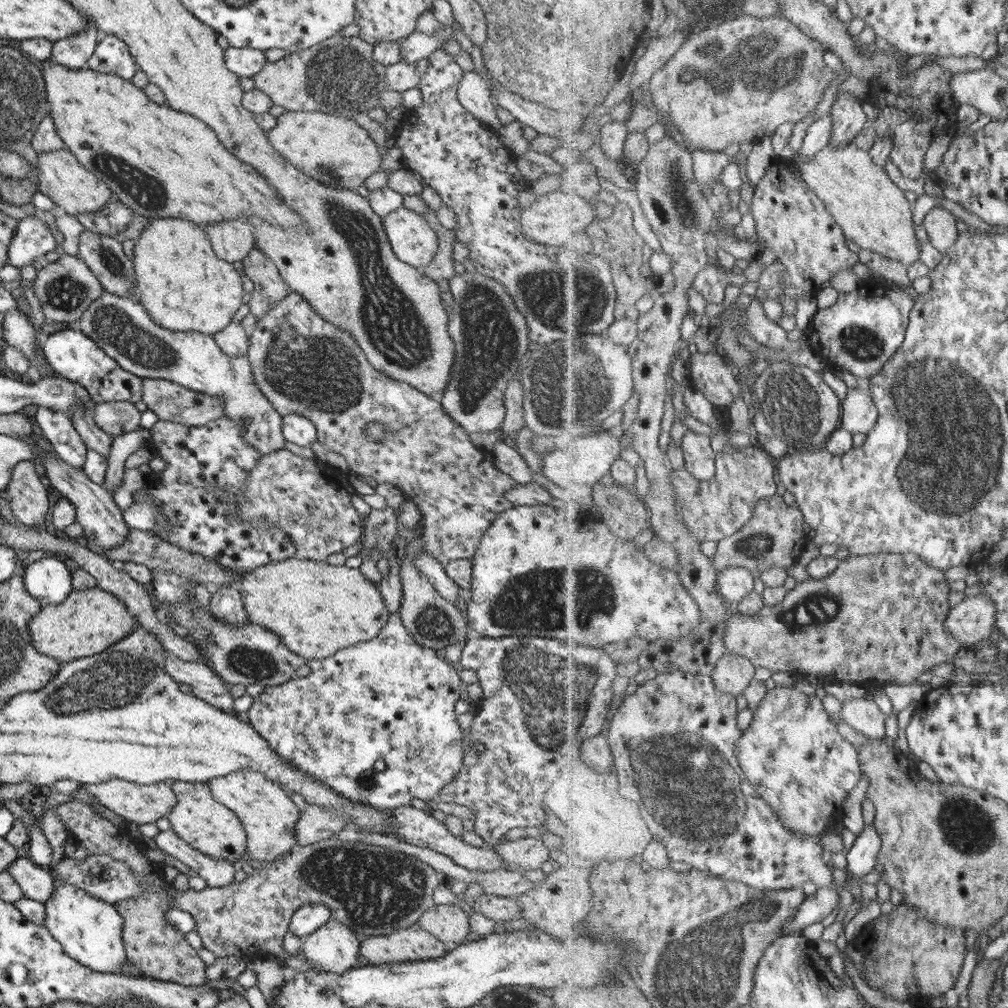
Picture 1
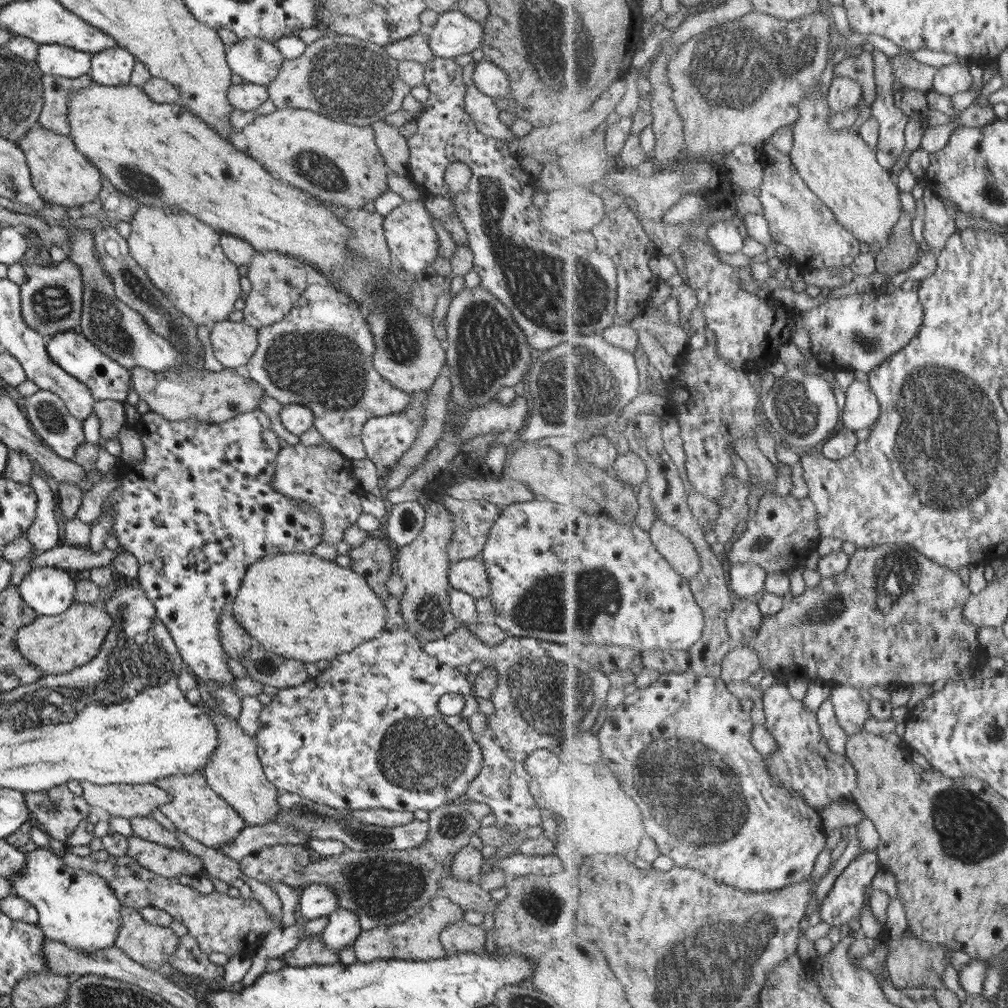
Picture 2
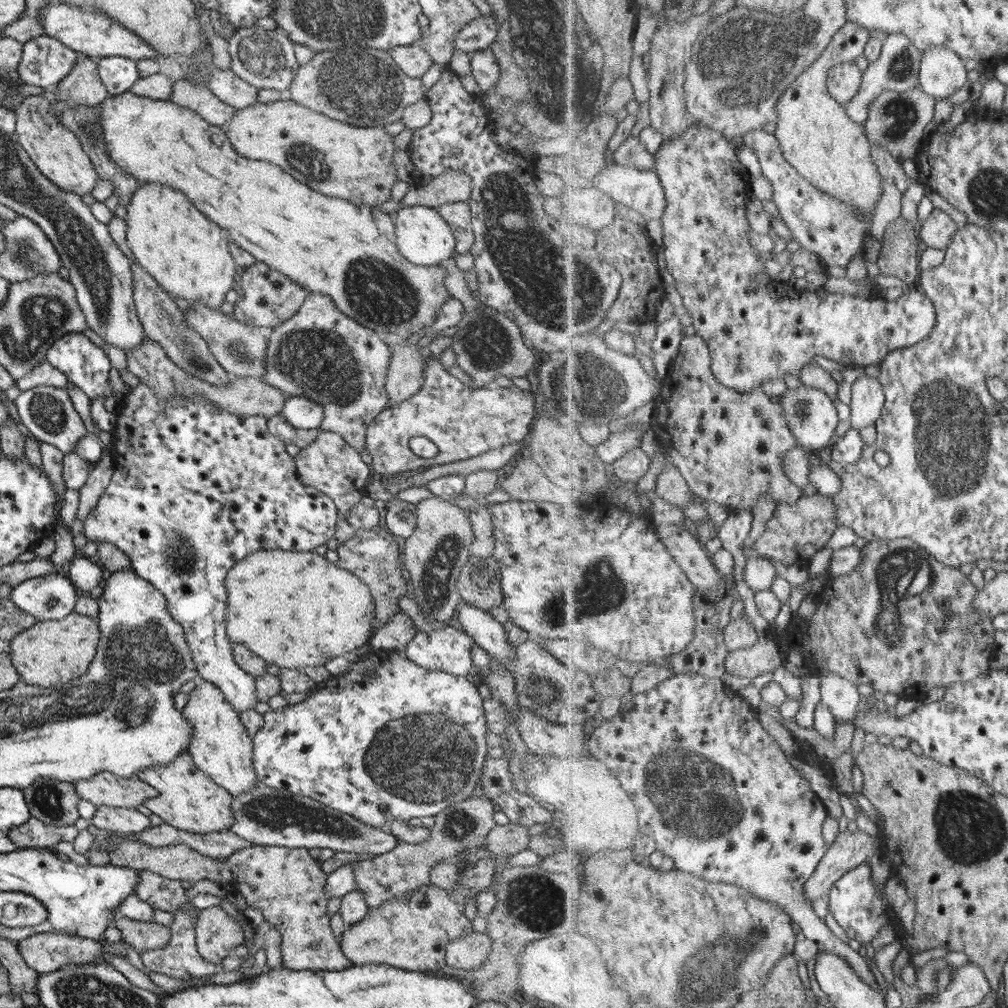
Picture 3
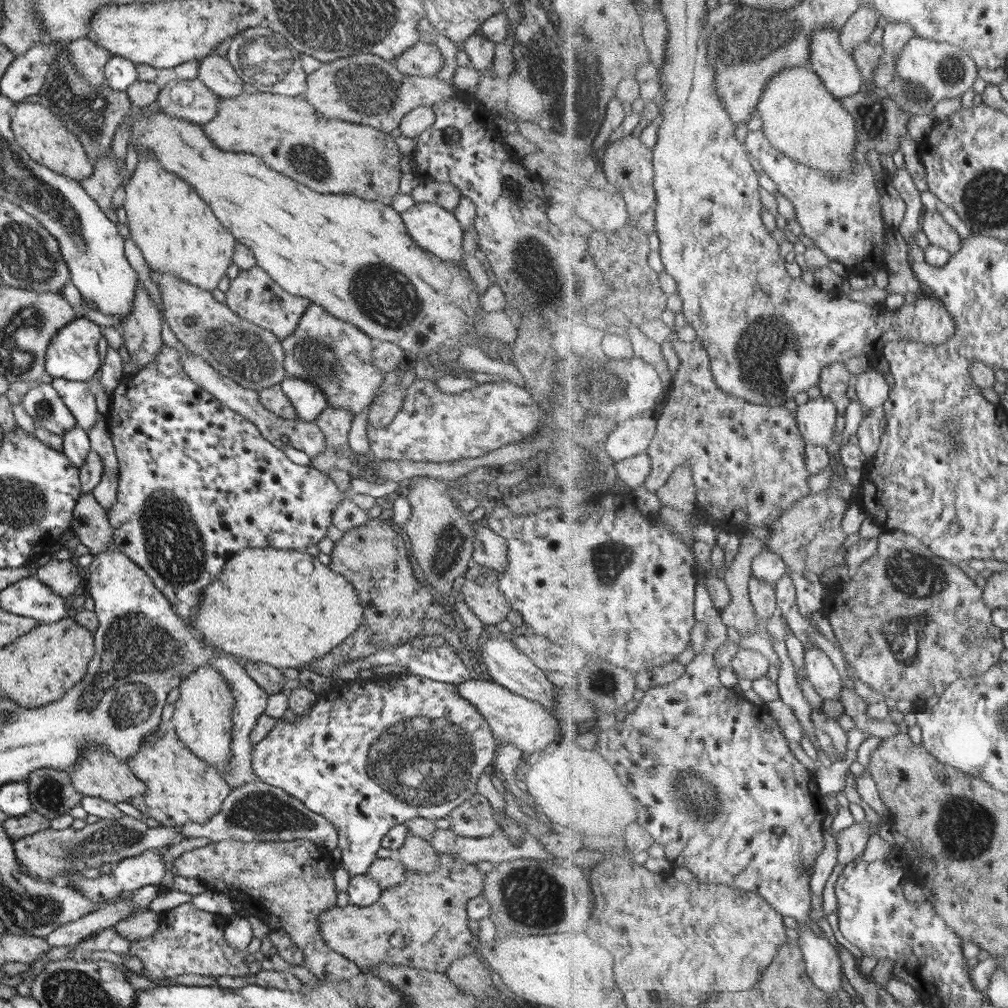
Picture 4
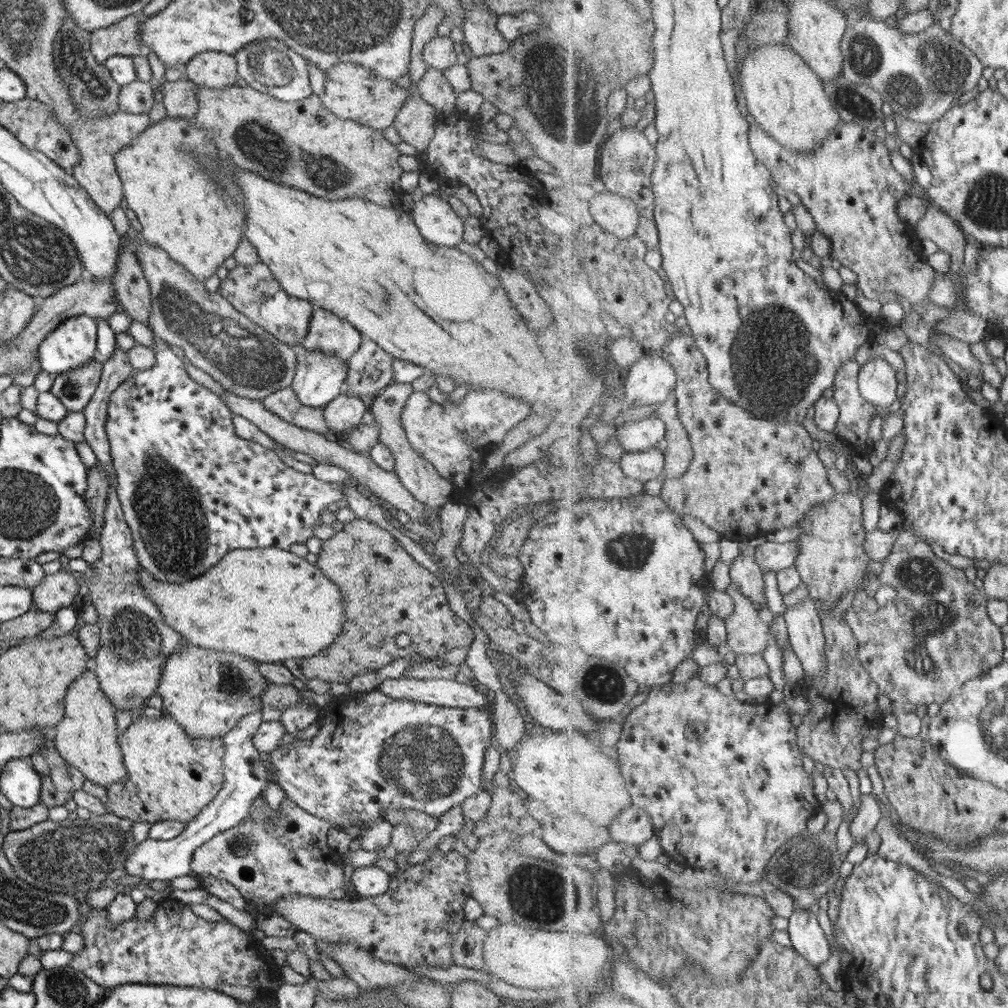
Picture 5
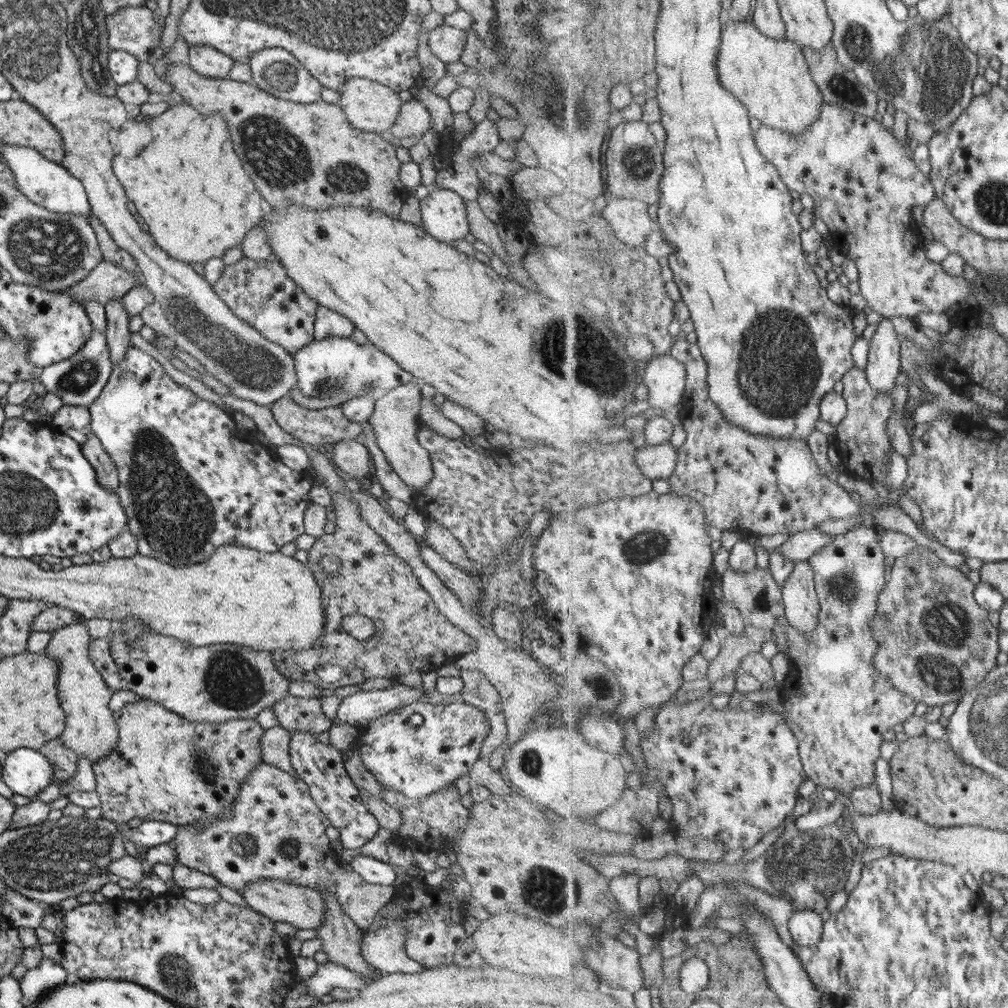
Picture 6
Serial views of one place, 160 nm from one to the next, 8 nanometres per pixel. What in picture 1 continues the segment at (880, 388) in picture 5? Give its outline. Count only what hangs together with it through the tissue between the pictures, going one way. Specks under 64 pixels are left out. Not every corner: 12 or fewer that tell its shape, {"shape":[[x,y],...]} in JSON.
{"shape":[[851,388],[845,398],[842,427],[868,435],[880,410],[865,390]]}

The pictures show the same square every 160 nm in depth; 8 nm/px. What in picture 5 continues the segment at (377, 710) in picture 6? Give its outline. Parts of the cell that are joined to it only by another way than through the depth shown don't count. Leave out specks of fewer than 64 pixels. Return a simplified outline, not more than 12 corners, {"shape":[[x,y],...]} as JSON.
{"shape":[[384,679],[389,698],[489,710],[480,689],[453,679]]}

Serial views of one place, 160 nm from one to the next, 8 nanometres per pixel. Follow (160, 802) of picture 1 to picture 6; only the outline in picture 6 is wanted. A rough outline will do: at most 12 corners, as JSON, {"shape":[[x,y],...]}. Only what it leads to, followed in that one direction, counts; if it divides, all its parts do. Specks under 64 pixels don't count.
{"shape":[[75,621],[51,632],[60,741],[92,766],[117,744],[112,691]]}

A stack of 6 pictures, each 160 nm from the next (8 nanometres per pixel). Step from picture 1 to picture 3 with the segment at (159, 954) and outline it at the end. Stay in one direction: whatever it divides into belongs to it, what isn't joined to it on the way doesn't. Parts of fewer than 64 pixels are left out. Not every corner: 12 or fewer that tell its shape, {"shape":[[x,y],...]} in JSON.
{"shape":[[121,917],[115,927],[137,952],[163,948],[170,928]]}

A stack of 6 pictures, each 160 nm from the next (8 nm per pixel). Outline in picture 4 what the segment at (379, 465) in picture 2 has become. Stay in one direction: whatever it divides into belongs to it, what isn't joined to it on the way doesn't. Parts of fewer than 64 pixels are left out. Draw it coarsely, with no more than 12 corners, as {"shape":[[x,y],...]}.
{"shape":[[414,380],[369,457],[447,464],[533,435],[523,388]]}

